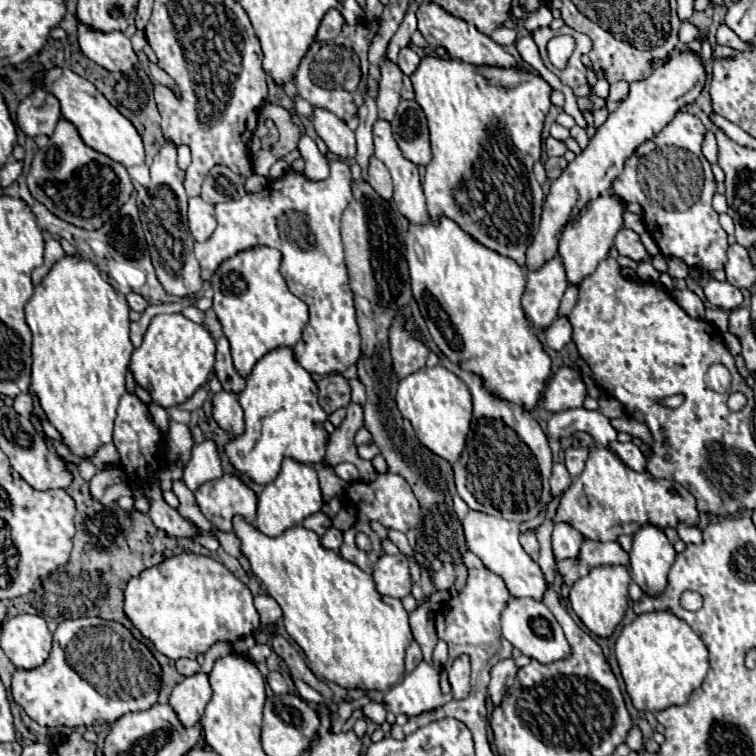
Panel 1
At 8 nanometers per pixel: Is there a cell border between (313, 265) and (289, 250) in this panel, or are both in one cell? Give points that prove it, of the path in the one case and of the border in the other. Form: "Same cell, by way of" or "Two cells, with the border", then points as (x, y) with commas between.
Same cell, by way of (300, 261)

